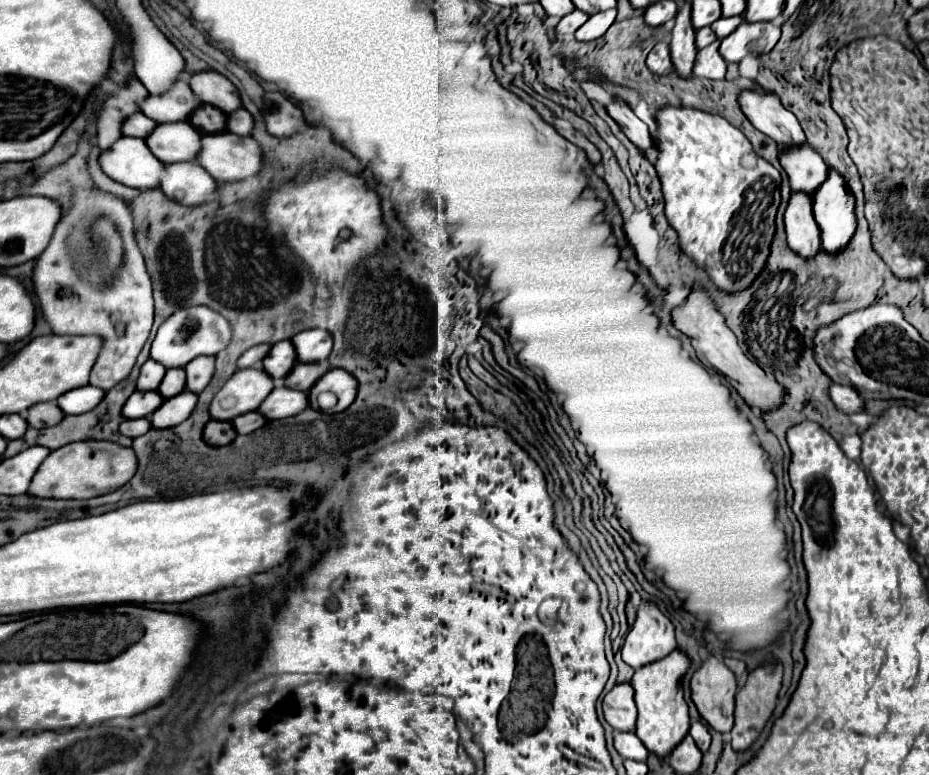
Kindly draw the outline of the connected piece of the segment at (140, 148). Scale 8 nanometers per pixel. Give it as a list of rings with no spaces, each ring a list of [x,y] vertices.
[[[122,136],[112,148],[102,150],[98,164],[106,176],[130,188],[150,190],[160,184],[162,162],[148,152],[148,146],[140,138]]]

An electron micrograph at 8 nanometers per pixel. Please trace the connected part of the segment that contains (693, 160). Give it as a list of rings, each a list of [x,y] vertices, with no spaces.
[[[662,106],[656,112],[656,160],[654,168],[664,188],[666,216],[680,236],[682,250],[696,260],[720,288],[732,288],[734,280],[720,268],[720,248],[732,230],[732,216],[744,202],[744,192],[764,174],[780,180],[780,174],[756,156],[748,138],[722,116],[692,108]]]

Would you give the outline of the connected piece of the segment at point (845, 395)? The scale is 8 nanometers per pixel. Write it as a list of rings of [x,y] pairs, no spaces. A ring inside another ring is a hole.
[[[834,382],[828,386],[828,396],[836,404],[836,408],[844,414],[856,414],[864,406],[862,398],[854,392],[854,388],[840,386],[840,384],[834,384]]]

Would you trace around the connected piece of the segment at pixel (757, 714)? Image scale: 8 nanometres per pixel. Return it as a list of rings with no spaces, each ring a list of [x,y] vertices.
[[[756,670],[748,676],[744,688],[736,696],[734,710],[734,728],[732,728],[732,748],[736,752],[744,752],[750,748],[762,734],[766,722],[770,720],[776,698],[780,690],[782,676],[780,672],[762,672]]]

